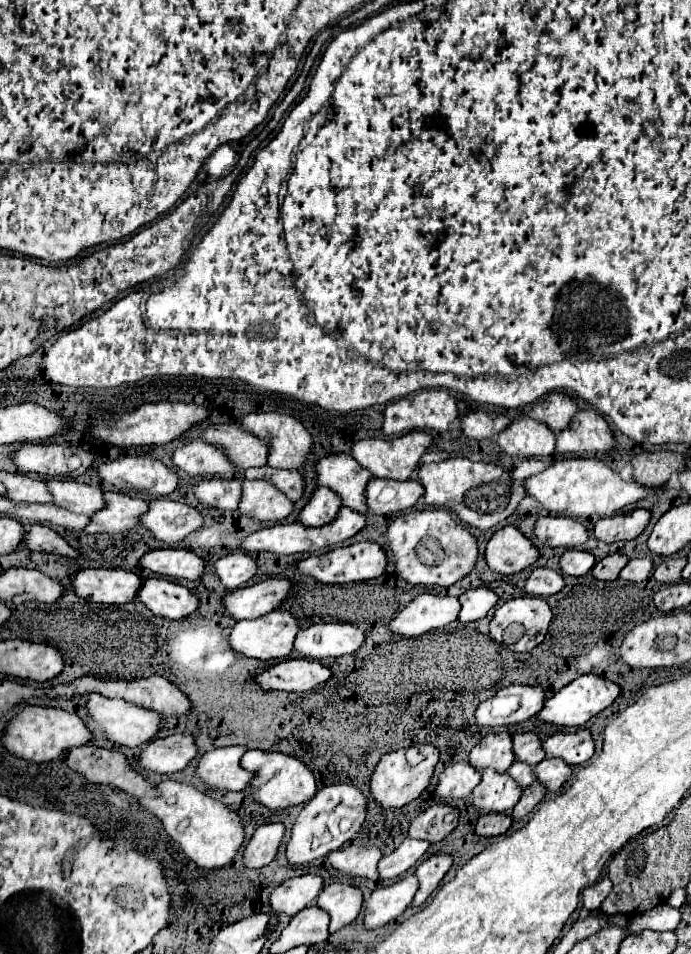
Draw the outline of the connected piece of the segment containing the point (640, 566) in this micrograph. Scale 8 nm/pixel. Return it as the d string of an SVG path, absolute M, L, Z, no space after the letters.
M635 558L629 560L629 564L621 570L619 578L625 582L643 582L653 572L653 560L651 558Z

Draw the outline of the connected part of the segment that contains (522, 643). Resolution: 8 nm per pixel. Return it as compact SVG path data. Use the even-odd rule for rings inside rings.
M513 598L495 610L491 620L491 636L497 642L505 642L505 630L511 624L523 624L523 638L509 642L513 652L527 652L543 642L551 622L551 608L543 598Z

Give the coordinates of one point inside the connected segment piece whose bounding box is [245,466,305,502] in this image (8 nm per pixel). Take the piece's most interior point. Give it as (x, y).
(291, 483)

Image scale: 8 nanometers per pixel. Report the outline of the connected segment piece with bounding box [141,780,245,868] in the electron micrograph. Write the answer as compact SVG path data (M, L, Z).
M167 780L157 786L157 796L143 798L141 806L145 806L163 822L163 828L169 832L169 836L173 836L173 840L181 844L187 858L201 868L221 868L231 864L245 840L245 830L239 814L189 784Z

